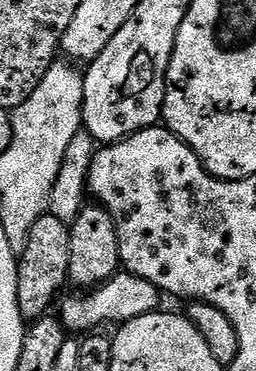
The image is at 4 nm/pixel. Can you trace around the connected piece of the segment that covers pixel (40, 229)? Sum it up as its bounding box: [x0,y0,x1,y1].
[18,214,70,322]

